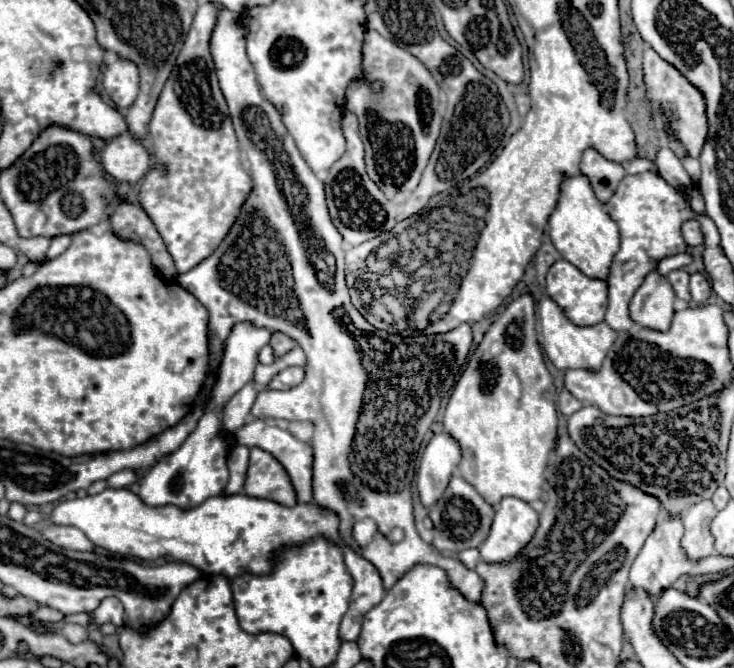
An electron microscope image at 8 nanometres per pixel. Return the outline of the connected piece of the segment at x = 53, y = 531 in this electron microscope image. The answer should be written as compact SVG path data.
M43 524L41 528L41 534L61 546L61 548L73 548L73 550L89 550L93 552L95 550L95 544L77 528L67 528L67 526L55 526L55 524Z

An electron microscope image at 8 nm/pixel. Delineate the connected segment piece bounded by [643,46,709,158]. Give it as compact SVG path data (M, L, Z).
M651 46L645 48L643 52L643 72L645 72L645 86L649 92L651 102L657 106L657 114L663 116L667 122L671 122L671 106L677 106L679 110L679 132L675 132L673 136L679 138L685 148L689 150L691 156L699 156L707 138L707 104L705 104L705 96L703 92L693 86L673 64L665 62Z

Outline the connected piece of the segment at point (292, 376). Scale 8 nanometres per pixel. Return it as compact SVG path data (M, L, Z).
M291 366L291 368L281 370L281 372L269 382L267 388L273 388L273 390L289 390L289 388L295 388L303 378L305 378L305 370L299 368L299 366Z

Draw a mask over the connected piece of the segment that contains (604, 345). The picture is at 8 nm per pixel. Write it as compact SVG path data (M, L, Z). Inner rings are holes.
M549 296L539 300L537 304L537 316L541 320L541 336L543 336L543 350L559 370L569 368L599 368L603 364L603 358L607 356L609 348L613 346L613 340L617 338L617 332L609 328L605 322L599 322L595 326L577 326L573 324L563 308Z

